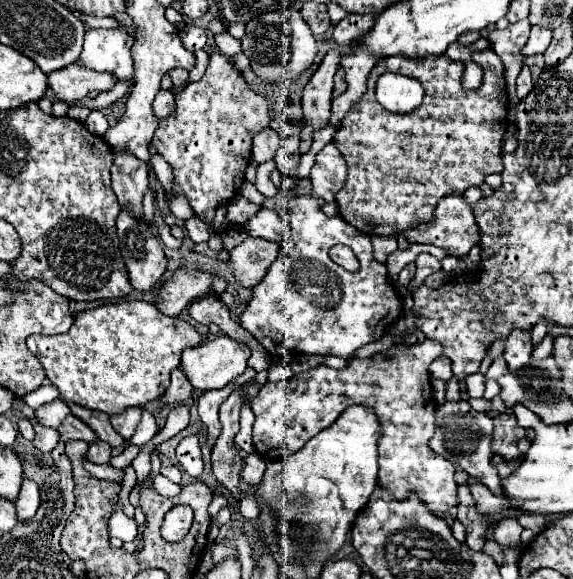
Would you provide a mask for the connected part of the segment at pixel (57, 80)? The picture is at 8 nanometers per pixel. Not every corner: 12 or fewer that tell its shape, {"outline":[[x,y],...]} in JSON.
{"outline":[[78,64],[48,74],[58,100],[74,102],[116,84]]}

